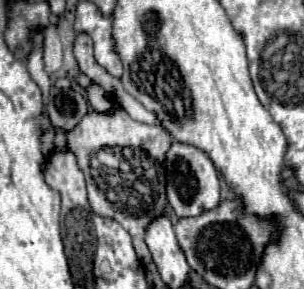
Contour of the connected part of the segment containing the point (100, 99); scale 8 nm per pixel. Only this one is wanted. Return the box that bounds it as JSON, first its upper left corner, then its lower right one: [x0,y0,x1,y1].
[86,84,116,114]

